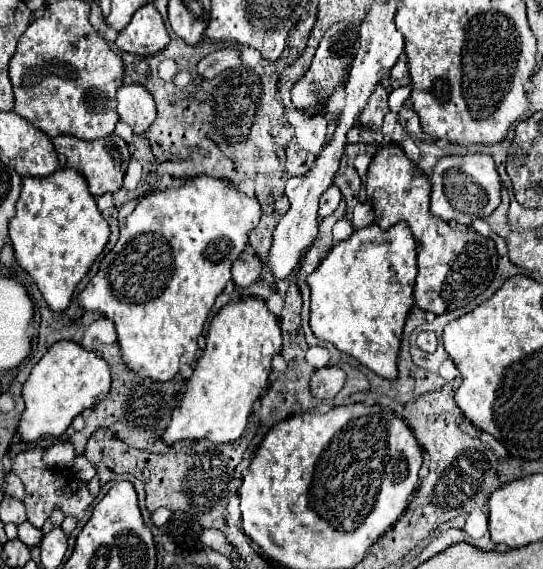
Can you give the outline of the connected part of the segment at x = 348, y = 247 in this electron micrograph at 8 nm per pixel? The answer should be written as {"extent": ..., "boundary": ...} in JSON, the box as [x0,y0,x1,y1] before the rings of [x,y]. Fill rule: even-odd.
{"extent":[306,222,416,380],"boundary":[[[404,222],[386,232],[376,224],[354,230],[352,236],[338,242],[306,278],[312,290],[310,328],[314,336],[334,344],[340,352],[354,356],[378,376],[396,380],[402,330],[414,304],[414,278],[416,242]]]}

